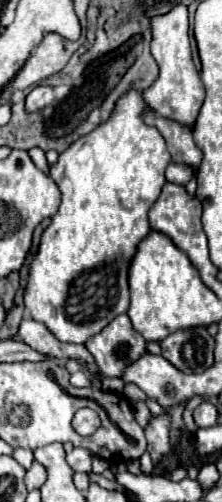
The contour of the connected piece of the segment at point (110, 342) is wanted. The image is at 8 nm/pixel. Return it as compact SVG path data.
M127 314L117 316L99 334L85 342L103 376L121 376L129 364L139 360L147 342L133 330Z

